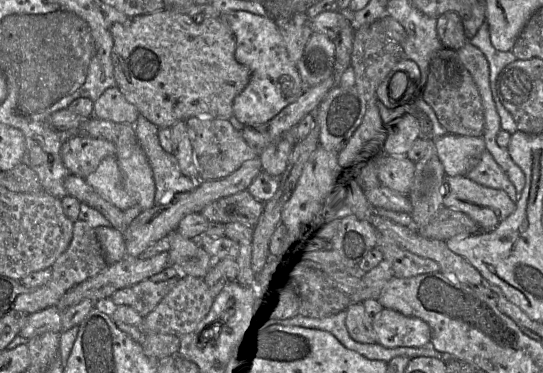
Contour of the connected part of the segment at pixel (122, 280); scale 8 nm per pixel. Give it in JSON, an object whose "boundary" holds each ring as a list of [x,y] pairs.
{"boundary":[[[165,248],[159,254],[151,258],[125,256],[122,260],[108,264],[97,275],[84,280],[82,283],[72,287],[66,291],[59,299],[56,307],[61,311],[70,306],[76,305],[83,300],[91,300],[95,303],[110,299],[114,292],[119,289],[135,285],[143,280],[149,279],[151,276],[161,272],[170,265],[169,254]]]}

